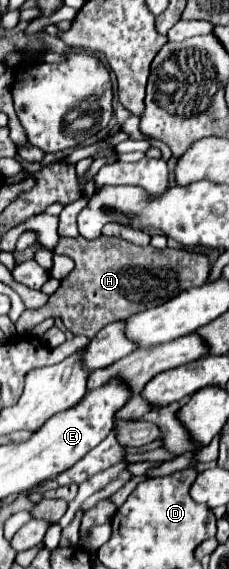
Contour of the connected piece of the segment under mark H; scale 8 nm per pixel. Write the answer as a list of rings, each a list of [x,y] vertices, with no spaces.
[[[100,236],[96,240],[76,238],[60,238],[54,254],[64,254],[74,260],[74,270],[60,282],[60,288],[52,294],[46,306],[38,310],[24,310],[24,314],[16,322],[18,334],[30,332],[44,318],[62,318],[66,330],[72,334],[80,334],[86,338],[96,336],[106,324],[126,320],[132,312],[140,312],[144,308],[160,306],[180,292],[202,286],[208,280],[208,258],[194,256],[186,250],[156,250],[152,246],[140,248],[122,238]]]

